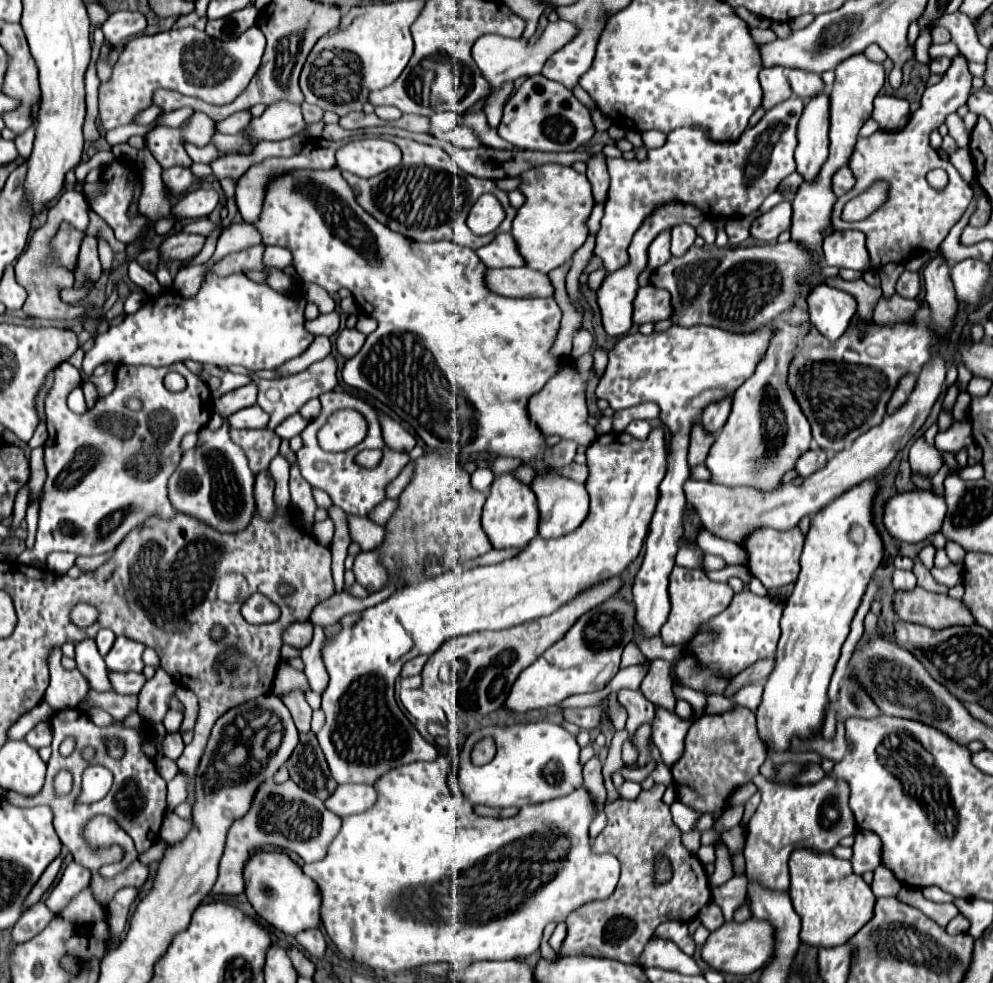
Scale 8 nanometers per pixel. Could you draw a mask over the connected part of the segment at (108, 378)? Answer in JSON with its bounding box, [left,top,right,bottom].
[91,374,115,398]

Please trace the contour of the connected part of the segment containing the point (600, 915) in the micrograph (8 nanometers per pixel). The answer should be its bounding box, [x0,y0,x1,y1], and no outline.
[559,784,711,964]

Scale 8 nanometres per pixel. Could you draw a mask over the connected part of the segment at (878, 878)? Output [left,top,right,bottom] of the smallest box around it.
[871,866,901,896]

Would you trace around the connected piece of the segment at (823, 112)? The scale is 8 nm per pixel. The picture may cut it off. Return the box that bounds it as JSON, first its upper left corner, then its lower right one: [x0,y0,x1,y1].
[795,92,829,180]

